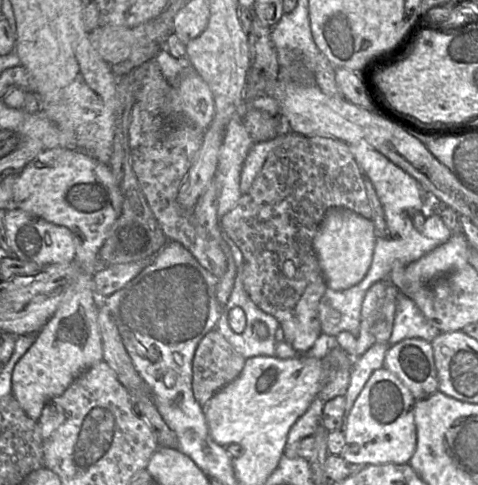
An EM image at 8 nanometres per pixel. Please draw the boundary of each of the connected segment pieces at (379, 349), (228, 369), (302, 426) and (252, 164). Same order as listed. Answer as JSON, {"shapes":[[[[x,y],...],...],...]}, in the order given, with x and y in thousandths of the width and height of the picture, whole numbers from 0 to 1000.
{"shapes":[[[[785,705],[757,734],[741,742],[732,788],[722,812],[722,868],[766,788],[778,769],[803,757],[803,742],[816,709]]],[[[437,682],[416,705],[402,748],[402,804],[427,837],[458,804],[487,788],[508,763],[513,738],[454,682]]],[[[663,816],[642,847],[609,880],[594,924],[594,940],[605,946],[628,944],[623,942],[626,913],[634,903],[655,899],[672,876],[676,837],[678,829]]],[[[582,278],[565,291],[531,295],[521,307],[502,361],[502,394],[506,400],[521,394],[559,322],[579,301],[592,297],[592,289],[594,278]]]]}

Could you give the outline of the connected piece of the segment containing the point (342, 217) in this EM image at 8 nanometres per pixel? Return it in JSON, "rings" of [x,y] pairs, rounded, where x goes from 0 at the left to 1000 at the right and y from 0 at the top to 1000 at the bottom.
{"rings":[[[726,429],[686,431],[655,491],[655,513],[684,594],[715,600],[755,581],[778,542],[785,497],[787,482],[778,454]]]}

